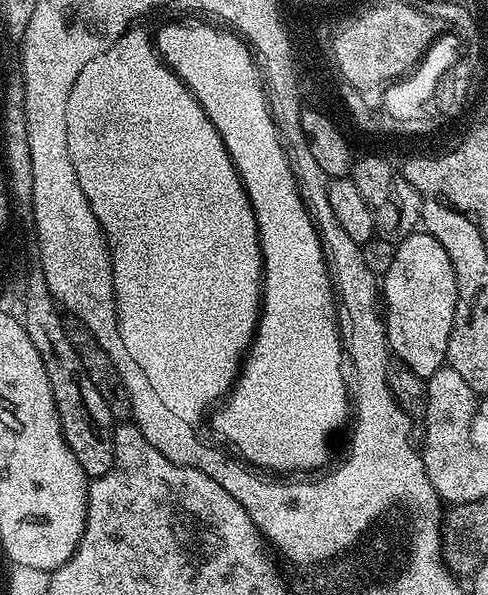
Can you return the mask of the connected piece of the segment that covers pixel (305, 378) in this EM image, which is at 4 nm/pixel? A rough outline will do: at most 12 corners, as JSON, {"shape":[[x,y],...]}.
{"shape":[[153,39],[217,129],[263,257],[216,433],[315,471],[349,419],[337,298],[252,48]]}

